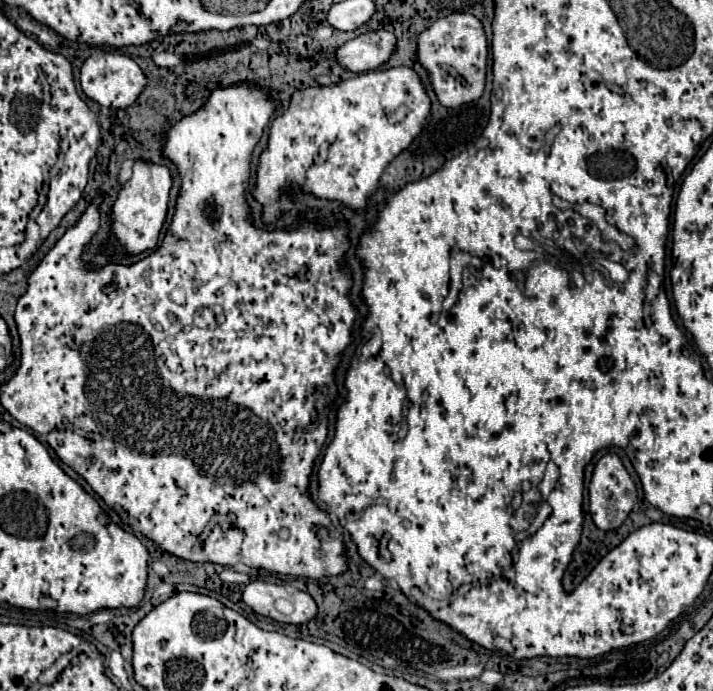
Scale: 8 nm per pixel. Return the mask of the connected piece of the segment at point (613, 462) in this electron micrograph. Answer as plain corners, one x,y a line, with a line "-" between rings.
614,453
604,455
596,463
592,481
588,485
588,495
590,495
590,513
592,513
592,519
594,519
596,527
602,529
602,531
618,529
624,523
624,519
628,517
628,513
632,511
632,507
634,507
634,503
638,499
636,497
636,485
634,485
634,481
630,479
628,471
624,469
620,457
614,455

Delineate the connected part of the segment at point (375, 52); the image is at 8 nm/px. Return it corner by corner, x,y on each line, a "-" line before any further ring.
370,31
366,35
354,37
336,49
336,61
354,73
364,73
378,69
388,61
394,51
394,35
388,31

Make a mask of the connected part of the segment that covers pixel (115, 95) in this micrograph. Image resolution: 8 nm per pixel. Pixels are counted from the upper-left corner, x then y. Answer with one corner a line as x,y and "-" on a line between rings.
109,50
98,56
96,51
84,61
80,69
80,85
82,91
96,103
107,108
114,106
114,109
118,110
126,109
136,101
146,85
146,77
128,55
118,50

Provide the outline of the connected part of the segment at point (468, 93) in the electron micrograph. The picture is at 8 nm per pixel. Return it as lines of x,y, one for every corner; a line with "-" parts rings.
452,13
434,21
426,31
418,35
416,45
416,59
428,71
432,91
444,107
456,109
464,103
480,99
486,83
488,43
482,31
482,23
474,15

